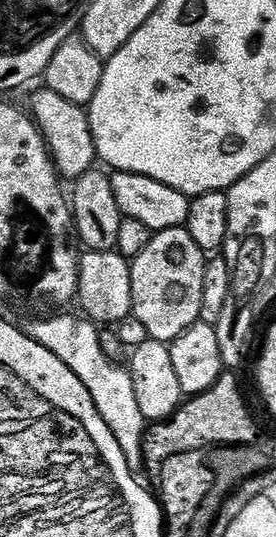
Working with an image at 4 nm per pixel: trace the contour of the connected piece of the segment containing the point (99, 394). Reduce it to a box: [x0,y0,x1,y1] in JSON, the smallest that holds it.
[22,312,147,473]

